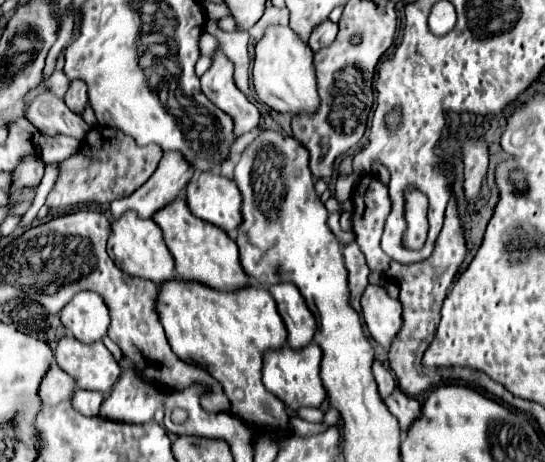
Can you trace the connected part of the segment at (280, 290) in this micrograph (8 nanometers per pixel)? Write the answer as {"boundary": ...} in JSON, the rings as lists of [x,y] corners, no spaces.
{"boundary":[[[275,284],[269,286],[269,292],[275,298],[277,310],[287,326],[287,344],[291,348],[307,346],[313,340],[317,324],[299,288],[293,284]]]}

